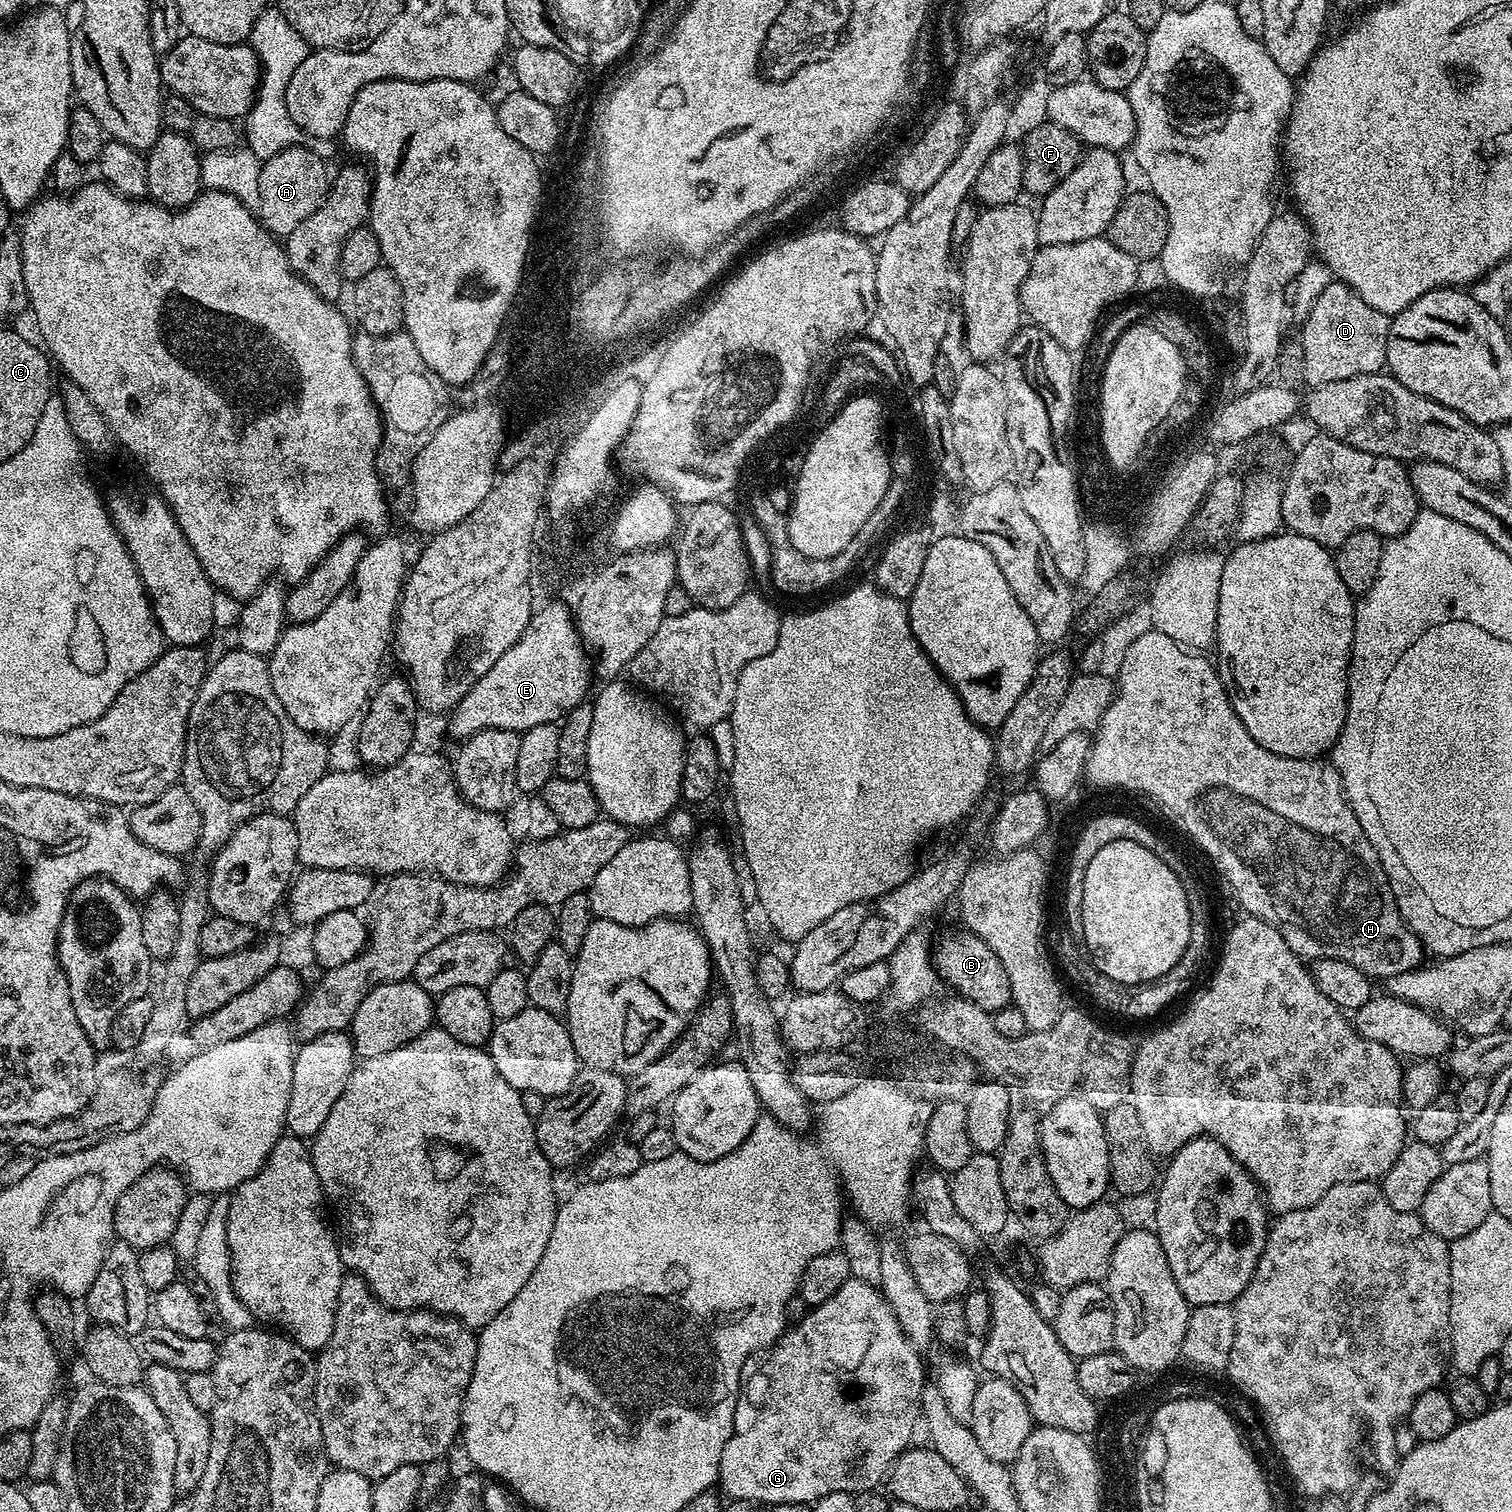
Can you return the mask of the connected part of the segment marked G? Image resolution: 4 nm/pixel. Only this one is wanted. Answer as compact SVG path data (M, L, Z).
M853 1279L838 1286L838 1294L826 1298L826 1302L815 1305L808 1311L806 1318L802 1318L802 1322L791 1325L767 1356L768 1361L765 1364L760 1364L753 1372L751 1369L747 1373L747 1387L749 1384L750 1387L756 1388L756 1413L745 1422L744 1428L742 1424L733 1431L732 1437L722 1450L719 1491L728 1500L747 1500L756 1506L759 1504L771 1506L782 1502L802 1502L811 1505L826 1494L835 1492L855 1494L879 1489L887 1481L893 1462L913 1443L912 1431L916 1428L916 1420L921 1419L920 1395L926 1383L924 1364L920 1361L921 1353L911 1344L902 1326L898 1326L898 1318L894 1318L894 1310L879 1287Z

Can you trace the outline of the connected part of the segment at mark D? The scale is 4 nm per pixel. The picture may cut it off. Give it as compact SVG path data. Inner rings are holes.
M1333 282L1318 294L1314 306L1303 317L1304 329L1298 336L1304 359L1304 383L1317 386L1322 383L1353 378L1380 372L1388 363L1389 313L1374 310L1368 302L1362 302L1359 294L1349 284Z

